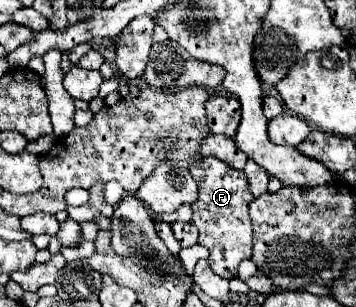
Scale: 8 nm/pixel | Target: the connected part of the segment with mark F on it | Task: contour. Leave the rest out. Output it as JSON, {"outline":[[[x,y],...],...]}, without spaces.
{"outline":[[[203,158],[199,166],[189,168],[193,180],[199,186],[199,198],[193,208],[193,224],[199,228],[199,244],[205,246],[209,254],[209,266],[221,278],[235,278],[241,260],[251,258],[253,228],[249,220],[247,206],[253,200],[249,192],[249,180],[243,170],[233,170],[217,158]]]}

